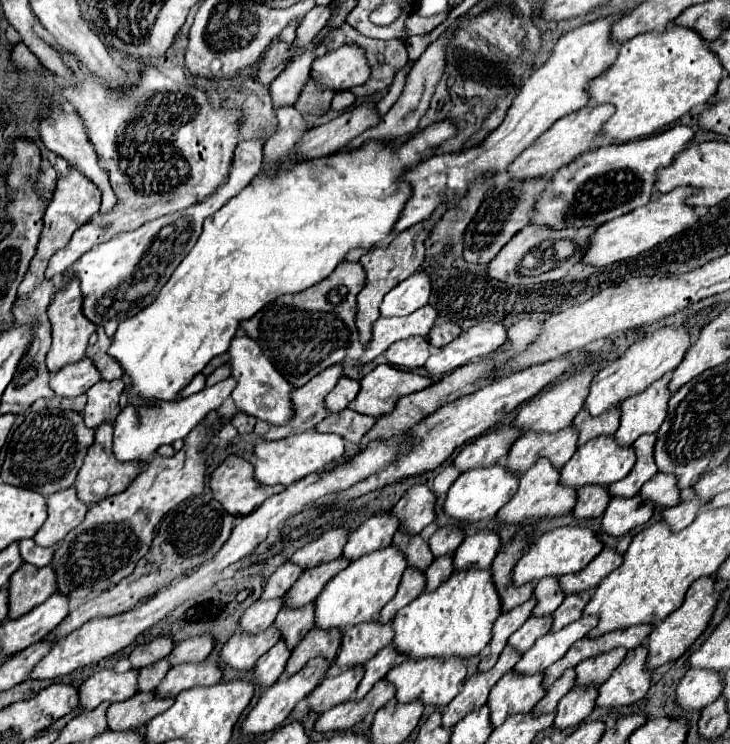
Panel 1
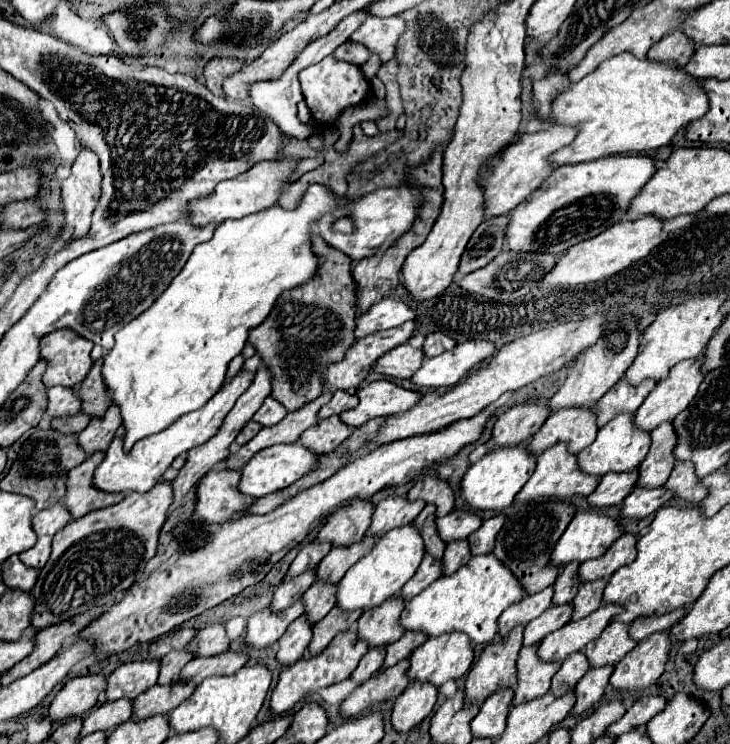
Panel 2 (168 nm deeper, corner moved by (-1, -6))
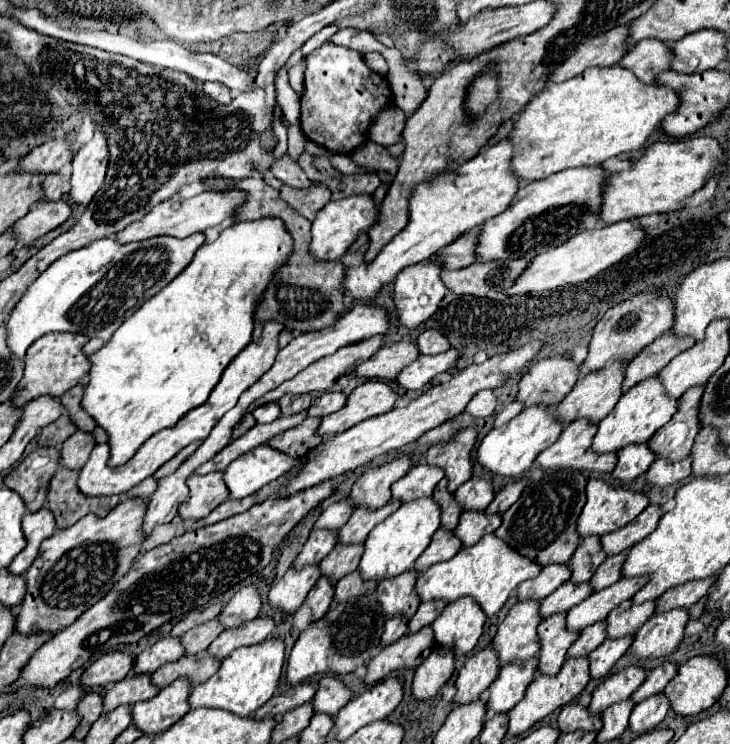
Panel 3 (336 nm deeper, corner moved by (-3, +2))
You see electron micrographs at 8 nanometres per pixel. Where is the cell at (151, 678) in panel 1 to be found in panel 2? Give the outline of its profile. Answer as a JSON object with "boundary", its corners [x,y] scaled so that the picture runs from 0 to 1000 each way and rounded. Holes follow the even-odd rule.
{"boundary":[[[248,872],[248,875],[234,875],[232,880],[226,880],[221,886],[221,897],[218,897],[218,921],[229,921],[229,918],[237,918],[237,913],[242,915],[245,913],[245,902],[251,899],[251,894],[256,888],[264,886],[264,878],[256,875],[256,872]]]}

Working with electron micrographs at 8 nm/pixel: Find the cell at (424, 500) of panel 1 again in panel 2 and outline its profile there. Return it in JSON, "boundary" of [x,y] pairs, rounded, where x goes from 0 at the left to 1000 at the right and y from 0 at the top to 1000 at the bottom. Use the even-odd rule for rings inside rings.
{"boundary":[[[588,633],[585,638],[571,644],[571,649],[558,663],[558,671],[582,673],[585,679],[596,679],[599,695],[607,695],[607,692],[618,690],[618,684],[621,684],[621,660],[618,660],[618,655],[610,647],[599,644],[593,638],[593,633]]]}

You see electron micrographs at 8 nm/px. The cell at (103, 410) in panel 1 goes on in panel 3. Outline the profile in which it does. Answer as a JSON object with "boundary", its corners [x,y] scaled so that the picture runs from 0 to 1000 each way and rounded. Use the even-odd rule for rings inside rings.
{"boundary":[[[103,579],[86,598],[81,606],[81,625],[89,630],[111,630],[116,625],[116,620],[122,617],[125,603],[130,601],[130,593],[125,587],[125,582],[114,582],[114,579]]]}

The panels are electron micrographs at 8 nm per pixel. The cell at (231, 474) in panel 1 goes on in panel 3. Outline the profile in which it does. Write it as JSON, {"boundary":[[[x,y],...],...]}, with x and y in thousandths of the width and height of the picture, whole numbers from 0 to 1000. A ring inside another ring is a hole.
{"boundary":[[[305,636],[262,638],[256,644],[256,655],[259,655],[259,665],[242,684],[242,692],[248,698],[284,695],[305,671],[311,671]]]}

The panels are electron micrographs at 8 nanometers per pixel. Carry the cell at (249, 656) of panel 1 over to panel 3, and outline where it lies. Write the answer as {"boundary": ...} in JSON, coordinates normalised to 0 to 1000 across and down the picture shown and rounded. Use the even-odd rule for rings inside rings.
{"boundary":[[[418,759],[418,765],[396,762],[388,778],[368,794],[371,816],[385,819],[390,824],[407,821],[437,776],[440,776],[437,759]]]}

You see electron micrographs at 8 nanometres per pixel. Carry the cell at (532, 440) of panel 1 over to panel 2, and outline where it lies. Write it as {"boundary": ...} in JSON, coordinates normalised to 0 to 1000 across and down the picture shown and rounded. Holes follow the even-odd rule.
{"boundary":[[[807,547],[796,550],[768,550],[760,558],[752,558],[744,574],[730,585],[722,598],[727,612],[738,612],[760,595],[777,595],[777,603],[790,612],[818,587],[815,558],[810,558]]]}

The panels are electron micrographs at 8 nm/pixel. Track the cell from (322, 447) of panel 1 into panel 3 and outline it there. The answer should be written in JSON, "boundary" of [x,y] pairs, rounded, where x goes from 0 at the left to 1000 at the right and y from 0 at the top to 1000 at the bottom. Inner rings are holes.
{"boundary":[[[355,598],[344,603],[305,633],[314,671],[333,671],[338,665],[347,665],[360,652],[390,638],[401,628],[401,622],[401,614],[371,603],[368,598]]]}

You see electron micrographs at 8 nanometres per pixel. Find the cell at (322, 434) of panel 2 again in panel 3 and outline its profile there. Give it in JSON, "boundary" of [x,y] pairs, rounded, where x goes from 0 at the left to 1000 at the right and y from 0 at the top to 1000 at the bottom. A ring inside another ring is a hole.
{"boundary":[[[421,560],[407,574],[399,574],[396,579],[388,579],[385,585],[368,590],[366,598],[379,606],[390,606],[390,612],[401,612],[401,617],[412,617],[442,593],[442,587],[434,585],[437,569],[437,560]]]}

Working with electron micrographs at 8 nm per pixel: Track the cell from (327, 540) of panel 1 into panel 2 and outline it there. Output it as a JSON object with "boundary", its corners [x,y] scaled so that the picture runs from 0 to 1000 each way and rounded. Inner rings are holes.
{"boundary":[[[486,671],[470,687],[462,687],[434,716],[434,727],[453,730],[456,735],[475,735],[492,730],[508,703],[511,679],[508,673]]]}

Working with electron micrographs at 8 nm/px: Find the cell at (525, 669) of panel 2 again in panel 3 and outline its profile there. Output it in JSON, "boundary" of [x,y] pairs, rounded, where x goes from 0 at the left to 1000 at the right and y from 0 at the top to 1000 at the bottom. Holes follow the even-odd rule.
{"boundary":[[[755,827],[752,832],[744,832],[736,848],[738,848],[738,859],[741,859],[738,905],[760,907],[768,902],[768,897],[774,891],[777,872],[796,851],[777,845],[774,827]]]}

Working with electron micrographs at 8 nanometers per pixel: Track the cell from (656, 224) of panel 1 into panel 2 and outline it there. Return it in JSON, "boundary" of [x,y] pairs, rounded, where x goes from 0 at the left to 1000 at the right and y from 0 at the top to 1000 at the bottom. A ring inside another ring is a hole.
{"boundary":[[[884,289],[884,292],[870,294],[870,297],[848,297],[840,305],[834,305],[832,310],[821,313],[818,319],[804,321],[804,324],[790,327],[788,332],[782,332],[766,348],[760,362],[741,375],[741,380],[752,380],[752,383],[801,383],[801,380],[812,380],[812,378],[837,372],[842,367],[848,367],[851,362],[862,359],[864,353],[886,345],[914,319],[916,319],[916,313],[908,310],[908,297],[903,292]]]}

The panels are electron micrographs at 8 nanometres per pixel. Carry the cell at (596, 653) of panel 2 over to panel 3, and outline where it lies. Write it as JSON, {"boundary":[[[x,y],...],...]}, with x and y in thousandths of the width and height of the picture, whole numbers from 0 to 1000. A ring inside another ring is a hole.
{"boundary":[[[864,805],[853,808],[832,829],[832,856],[848,859],[856,853],[870,853],[878,845],[878,840],[897,824],[897,816],[900,805],[881,813],[873,813]]]}

